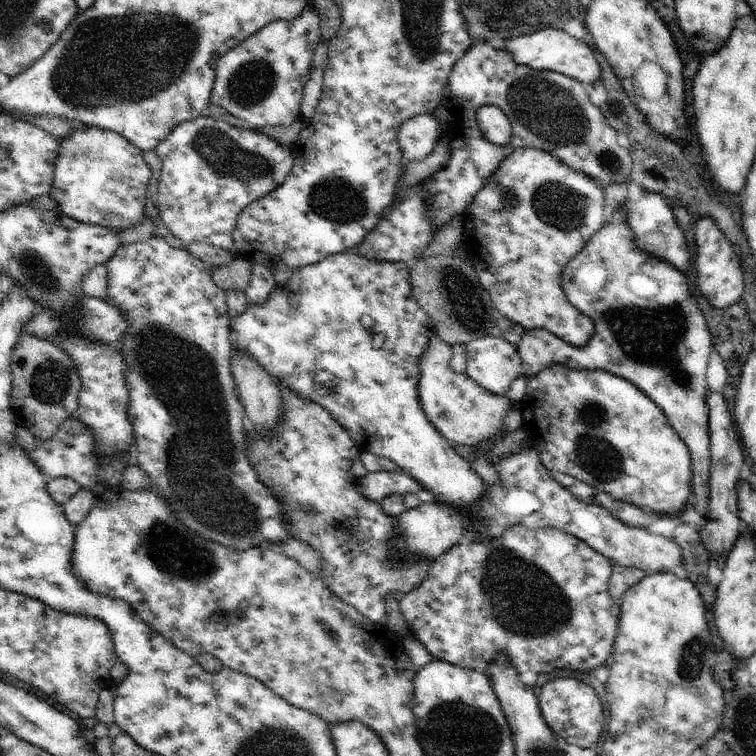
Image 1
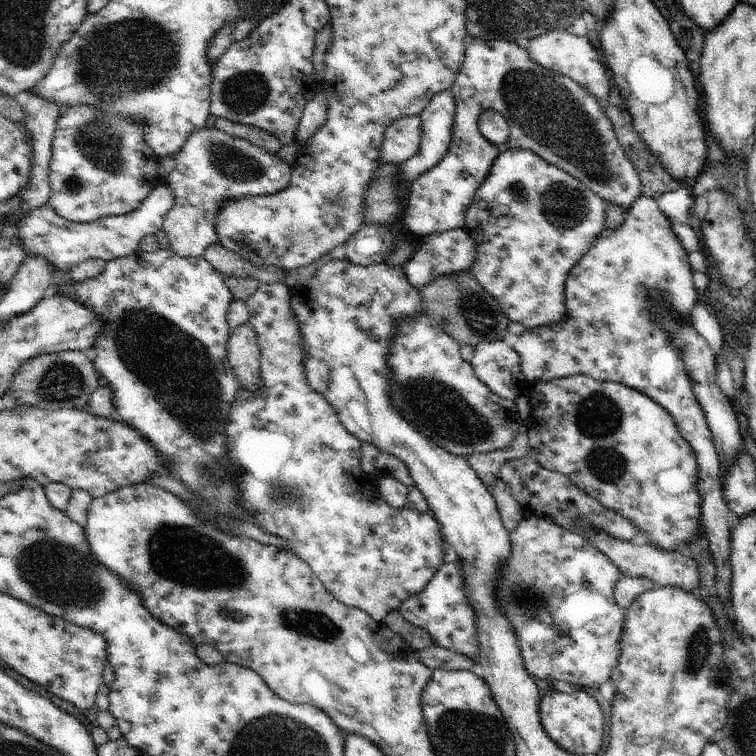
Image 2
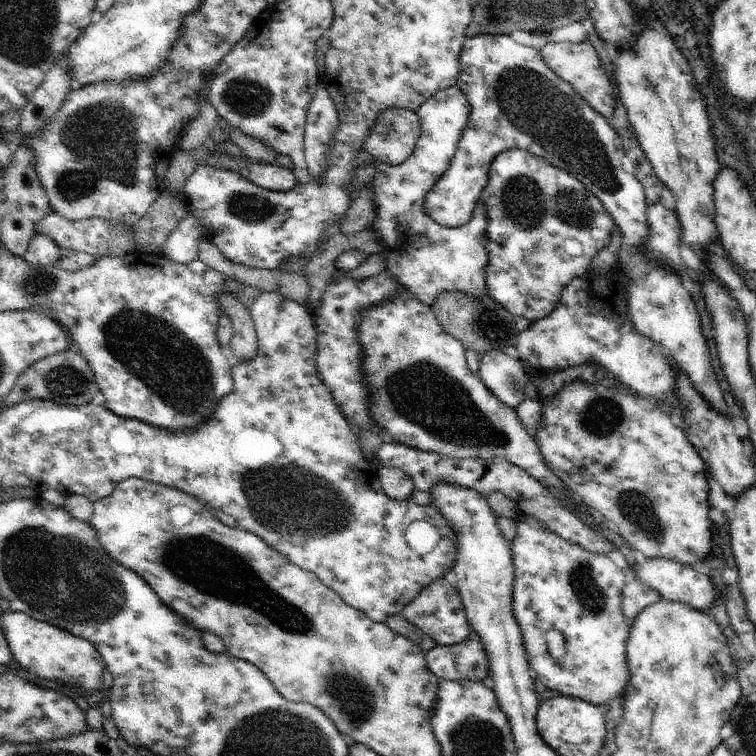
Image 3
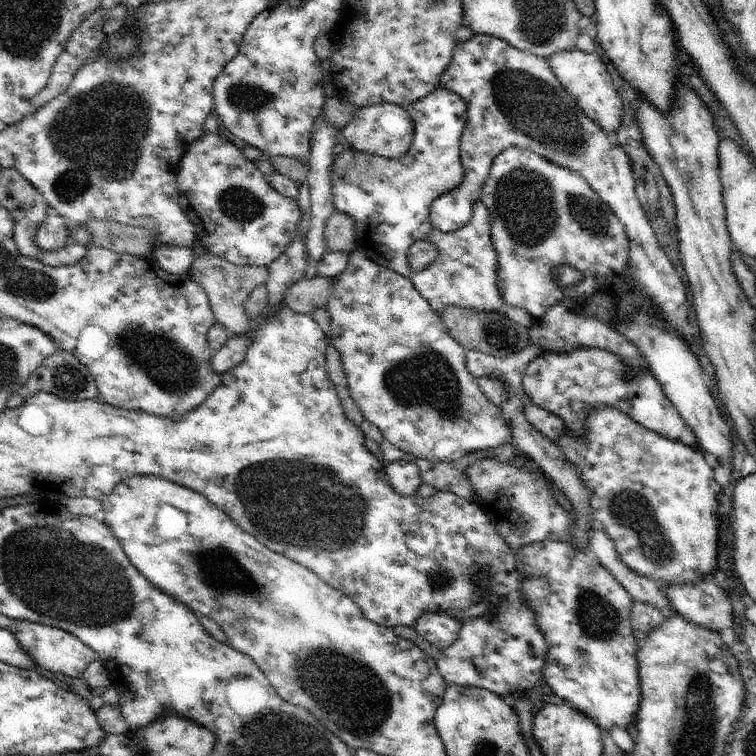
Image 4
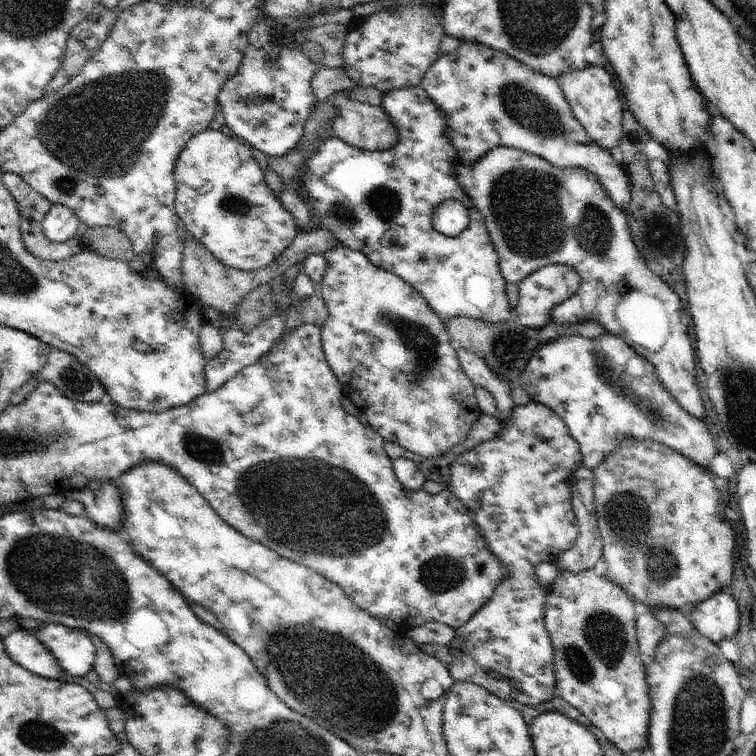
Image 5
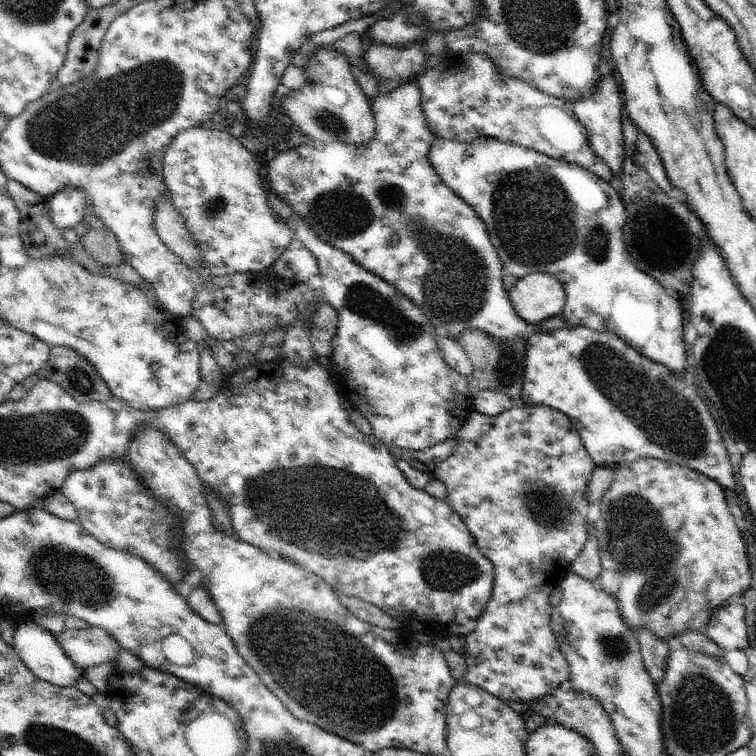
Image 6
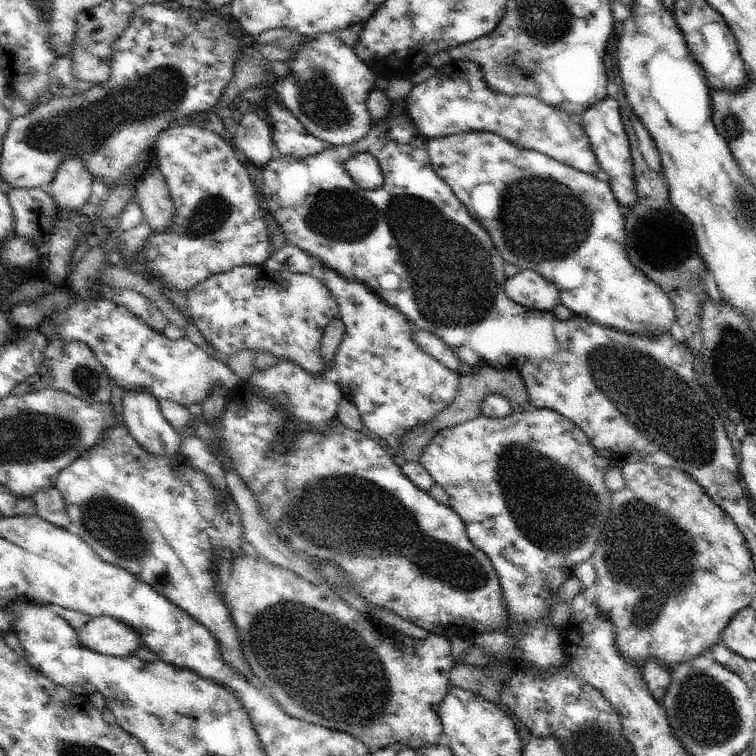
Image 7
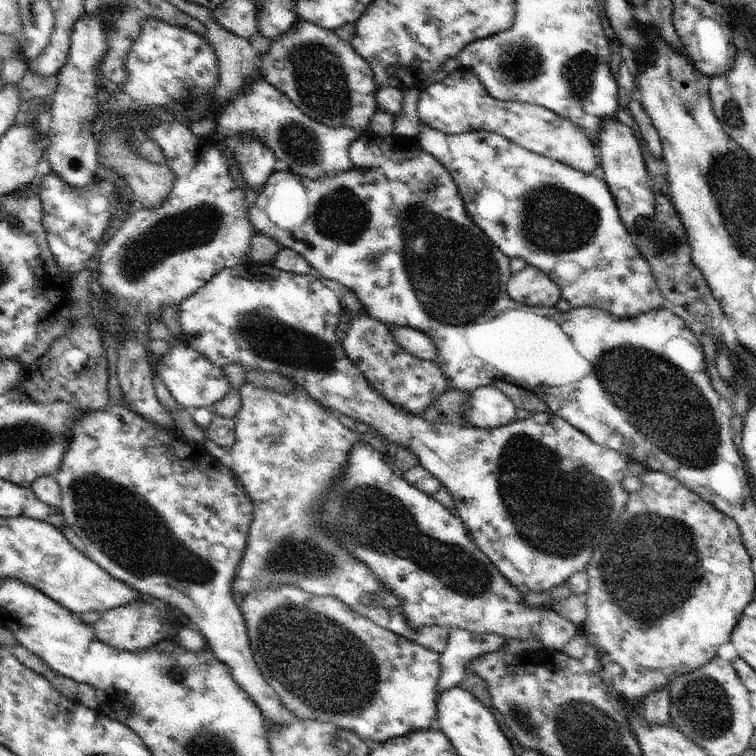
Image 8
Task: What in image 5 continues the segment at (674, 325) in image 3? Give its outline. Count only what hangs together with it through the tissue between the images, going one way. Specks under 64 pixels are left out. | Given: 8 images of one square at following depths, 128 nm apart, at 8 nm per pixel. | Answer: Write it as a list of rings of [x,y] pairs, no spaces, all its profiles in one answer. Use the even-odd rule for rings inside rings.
[[[464,42],[454,52],[441,55],[431,68],[428,68],[420,85],[436,104],[436,108],[440,108],[440,112],[447,116],[448,140],[457,152],[459,163],[472,168],[488,150],[500,146],[525,150],[558,168],[578,167],[588,170],[606,188],[614,204],[630,215],[630,179],[624,166],[620,166],[608,150],[600,148],[599,144],[590,140],[584,126],[572,114],[571,106],[554,78],[548,78],[542,72],[532,72],[532,68],[520,64],[519,60],[508,56],[506,52],[485,44]],[[444,200],[440,206],[436,206],[432,226],[441,235],[447,237],[458,236],[469,224],[468,210],[458,200]]]

